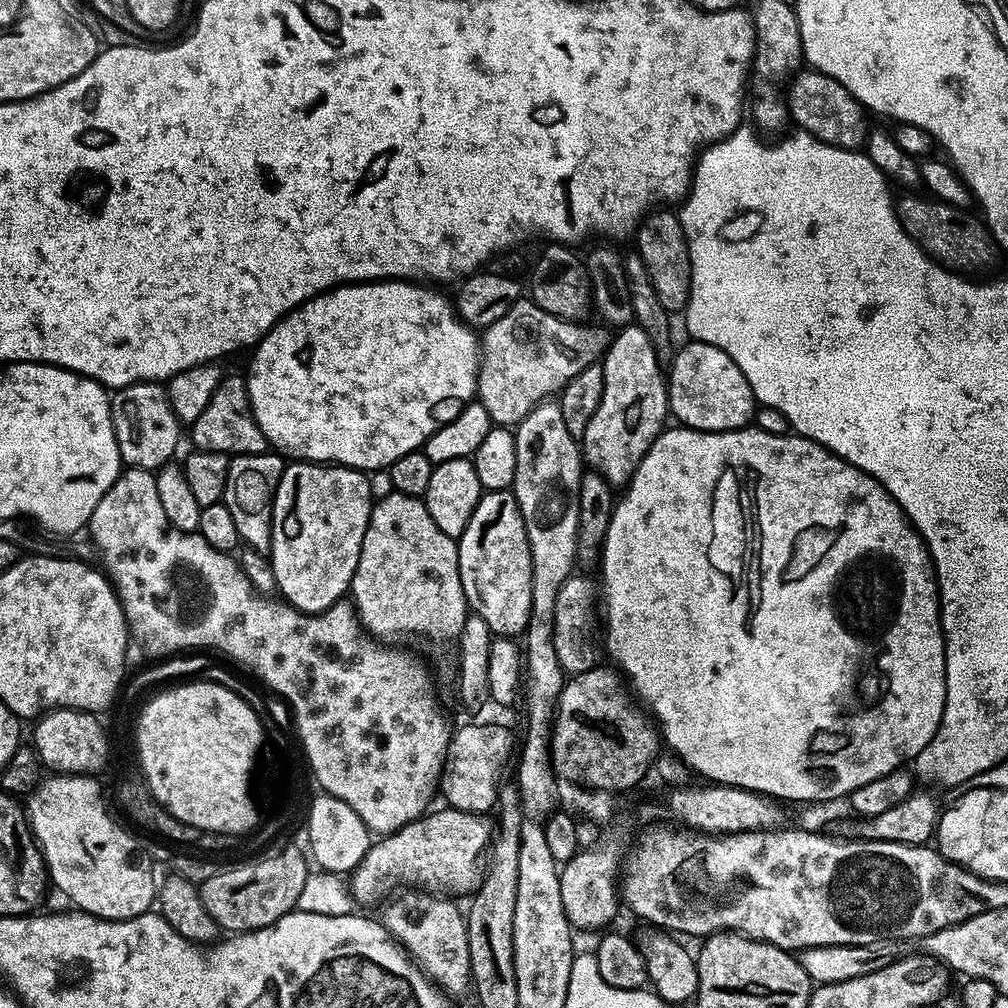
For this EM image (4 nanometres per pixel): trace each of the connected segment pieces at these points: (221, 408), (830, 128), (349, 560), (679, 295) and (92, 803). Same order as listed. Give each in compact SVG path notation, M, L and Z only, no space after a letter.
M225 375L221 379L202 414L190 425L190 431L192 440L196 443L193 445L201 452L225 452L231 458L269 451L268 439L262 434L252 413L248 382L243 375Z
M815 70L801 71L793 80L796 81L793 82L792 89L786 92L786 107L794 124L796 120L797 125L795 127L797 129L809 132L814 138L818 138L830 146L838 146L839 148L856 150L865 143L866 137L870 132L870 125L868 126L867 122L864 121L866 109L864 105L854 99L850 94L850 90L846 90L846 86L842 86L834 78L830 78L826 74Z
M292 462L287 465L278 482L278 490L274 494L272 503L272 551L270 553L271 564L273 566L274 578L279 595L283 597L292 607L300 612L313 613L324 612L331 604L336 603L351 589L354 570L360 561L360 551L362 550L362 538L366 534L366 526L370 522L370 514L374 503L372 496L372 484L365 473L343 466L333 466L327 462Z
M656 210L641 223L635 233L635 251L642 258L646 270L650 274L650 282L654 282L654 294L658 302L670 314L683 313L688 307L690 298L690 258L688 244L684 241L684 231L680 225L680 217L672 210Z
M52 774L49 777L49 780L48 777L41 779L26 800L26 815L32 825L32 835L44 854L49 881L57 884L79 911L103 920L129 920L149 911L156 898L157 877L152 877L152 864L140 853L135 838L108 813L100 797L100 784L96 781L99 779L92 774Z

